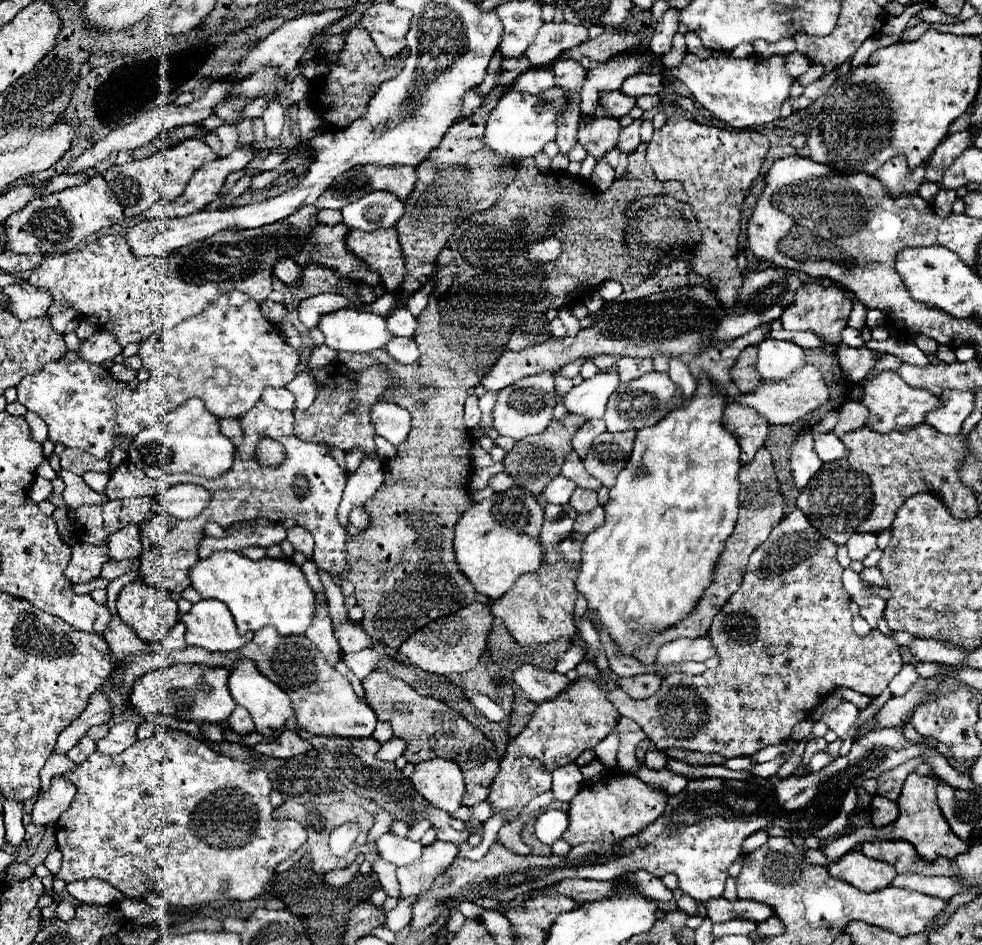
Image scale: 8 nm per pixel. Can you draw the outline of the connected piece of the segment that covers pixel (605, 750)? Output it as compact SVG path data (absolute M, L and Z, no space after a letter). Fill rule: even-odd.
M613 729L609 737L605 737L597 747L595 755L605 767L615 767L617 765L617 749L619 749L619 733Z

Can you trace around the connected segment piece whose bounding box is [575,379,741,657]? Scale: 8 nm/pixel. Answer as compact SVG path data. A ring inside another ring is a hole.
M703 379L699 383L699 391L689 401L679 397L679 405L671 413L667 413L667 417L663 421L659 421L659 425L643 427L637 431L637 439L635 439L631 459L625 465L625 469L617 475L615 487L609 491L611 499L605 505L605 521L603 521L603 525L599 525L599 529L591 531L591 535L587 535L583 541L581 567L579 567L579 575L575 581L575 589L585 597L587 609L595 615L597 625L607 629L609 637L617 643L617 647L623 655L629 655L629 657L635 655L635 651L639 651L647 645L649 633L663 631L663 629L677 625L679 621L683 621L683 617L687 617L691 613L691 609L695 609L695 605L701 601L703 593L707 591L707 587L713 581L713 567L725 549L725 541L735 529L737 513L739 513L739 479L737 479L737 473L739 473L741 463L739 463L737 439L731 431L727 433L727 429L723 429L723 423L721 423L723 409L727 403L725 397L727 397L725 393L719 393L707 379Z

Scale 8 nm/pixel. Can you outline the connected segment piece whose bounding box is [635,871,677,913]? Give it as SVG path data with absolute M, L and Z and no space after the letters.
M637 871L635 875L637 875L637 879L639 879L641 891L643 891L647 897L655 899L655 901L659 903L659 909L661 909L661 911L665 911L665 913L667 913L667 911L677 911L677 903L675 903L673 891L669 891L669 889L661 883L661 879L653 877L653 875L647 873L647 871Z

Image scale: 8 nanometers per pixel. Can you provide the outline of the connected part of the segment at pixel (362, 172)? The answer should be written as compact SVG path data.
M361 165L355 169L349 169L347 173L339 175L333 185L315 201L317 209L343 209L347 203L357 201L359 197L371 193L371 191L389 191L393 195L397 195L399 199L407 199L413 191L413 185L417 181L415 175L415 167L377 167L377 165Z

